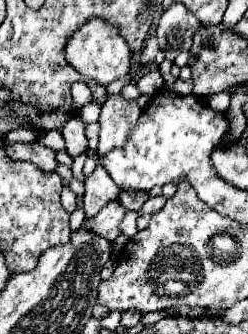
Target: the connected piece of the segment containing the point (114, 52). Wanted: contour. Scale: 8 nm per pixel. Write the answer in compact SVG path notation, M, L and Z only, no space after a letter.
M93 18L89 20L89 24L83 24L77 32L71 34L69 44L65 46L65 60L83 76L97 80L99 84L107 86L109 82L123 78L129 74L129 66L131 66L131 50L125 42L125 38L121 36L119 28L107 20L101 18Z

